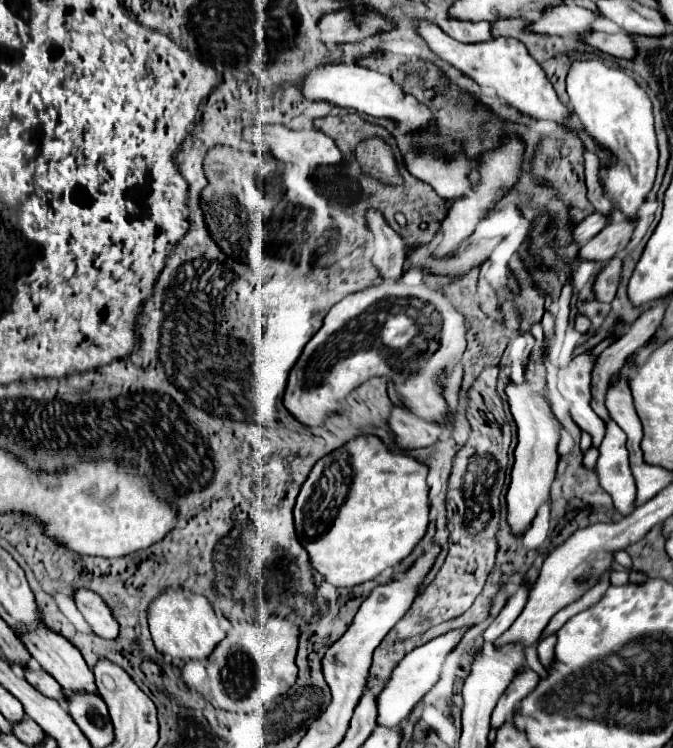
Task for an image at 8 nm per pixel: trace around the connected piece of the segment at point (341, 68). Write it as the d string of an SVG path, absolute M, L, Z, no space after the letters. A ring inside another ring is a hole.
M321 64L311 68L301 80L301 96L307 100L325 100L339 108L349 108L355 112L365 112L375 118L393 118L401 130L419 130L433 122L429 108L419 104L413 96L401 92L401 88L385 74L369 70L359 64Z

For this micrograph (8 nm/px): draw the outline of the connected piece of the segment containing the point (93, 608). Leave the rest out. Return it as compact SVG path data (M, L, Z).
M77 590L75 604L97 636L117 638L119 622L115 620L111 608L99 598L99 594L93 594L91 590Z

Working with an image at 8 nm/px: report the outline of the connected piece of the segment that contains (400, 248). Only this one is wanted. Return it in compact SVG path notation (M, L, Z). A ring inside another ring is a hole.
M377 210L367 212L371 228L371 244L375 248L373 264L385 280L399 280L403 276L403 262L407 258L407 246L403 238L393 232Z

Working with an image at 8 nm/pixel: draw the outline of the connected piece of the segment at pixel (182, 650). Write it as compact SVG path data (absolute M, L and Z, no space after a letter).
M167 590L161 598L155 598L149 606L149 630L155 648L161 654L183 660L205 660L215 650L215 646L225 638L225 632L217 624L217 616L201 594L191 594L185 590Z

